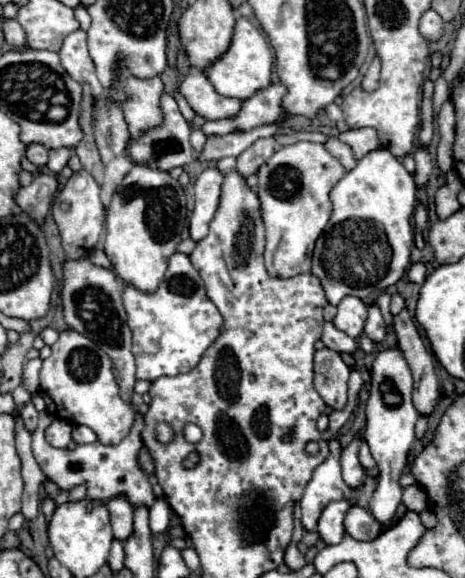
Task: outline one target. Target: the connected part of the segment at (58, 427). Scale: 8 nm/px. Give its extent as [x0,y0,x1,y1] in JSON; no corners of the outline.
[45,418,71,448]

